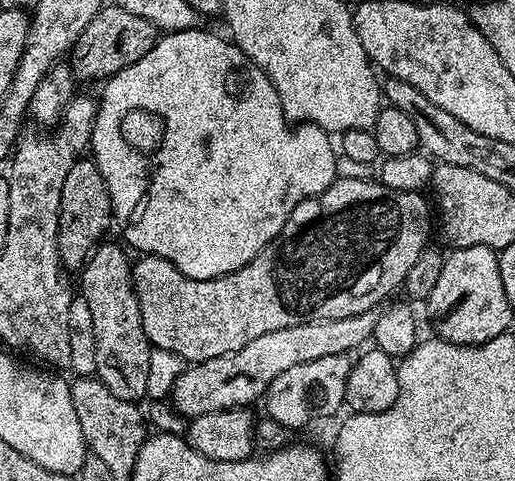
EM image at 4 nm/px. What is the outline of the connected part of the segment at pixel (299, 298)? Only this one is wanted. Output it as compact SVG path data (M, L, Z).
M335 178L334 184L328 189L324 189L324 193L300 201L300 205L296 205L296 209L292 209L284 229L280 229L280 233L276 233L274 240L260 253L256 253L256 257L252 261L248 261L248 265L232 272L231 275L221 275L215 279L188 277L184 273L180 273L180 269L176 269L176 265L172 265L164 257L142 255L138 259L135 258L130 272L134 282L134 292L140 301L140 317L144 321L144 333L148 337L151 348L168 349L168 353L176 353L181 359L186 360L187 364L203 363L212 357L220 357L232 353L236 349L244 349L244 345L248 345L248 341L253 341L263 333L272 333L272 329L288 329L292 325L300 325L304 321L313 319L352 317L356 313L375 310L383 302L381 299L385 295L392 294L397 287L399 290L405 284L408 269L412 269L416 257L420 257L420 253L428 246L426 238L432 235L432 207L427 196L426 199L424 196L425 194L416 191L393 191L385 187L381 181L375 181L373 178L366 180Z

